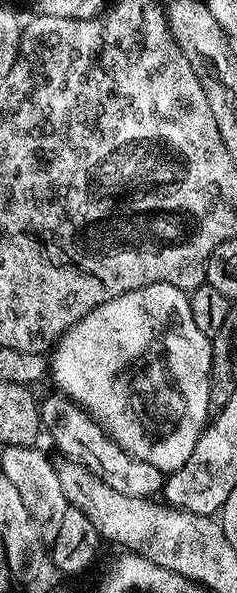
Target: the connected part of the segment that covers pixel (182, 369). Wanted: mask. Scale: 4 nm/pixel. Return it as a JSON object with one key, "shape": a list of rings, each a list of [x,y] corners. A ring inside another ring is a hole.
{"shape":[[[153,284],[152,286],[144,286],[140,290],[132,290],[128,294],[120,294],[116,298],[96,306],[88,314],[84,314],[84,318],[80,318],[78,322],[67,329],[58,339],[57,344],[54,345],[52,359],[49,361],[49,371],[52,373],[52,378],[54,374],[54,380],[58,383],[57,391],[81,406],[124,451],[140,458],[140,462],[149,462],[150,465],[156,466],[156,470],[160,470],[163,474],[169,474],[180,470],[180,466],[184,466],[184,462],[188,462],[188,454],[192,454],[203,428],[208,423],[208,417],[211,415],[210,403],[208,402],[210,367],[212,366],[210,342],[211,337],[206,336],[204,330],[199,330],[196,327],[190,310],[189,295],[176,286]]]}

